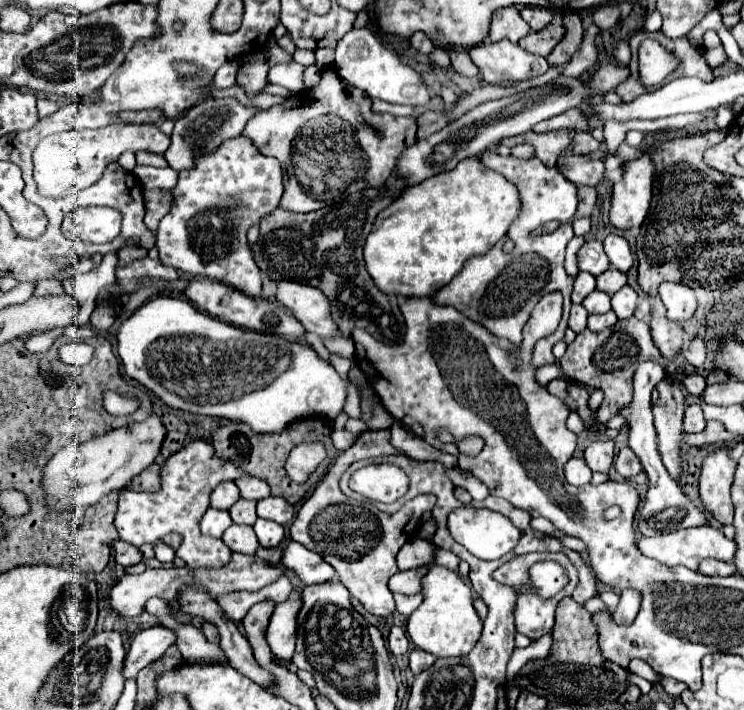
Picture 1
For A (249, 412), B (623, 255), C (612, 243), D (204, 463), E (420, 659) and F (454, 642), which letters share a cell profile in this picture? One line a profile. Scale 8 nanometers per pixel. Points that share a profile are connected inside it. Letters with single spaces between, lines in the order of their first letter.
A
B C
D
E
F

